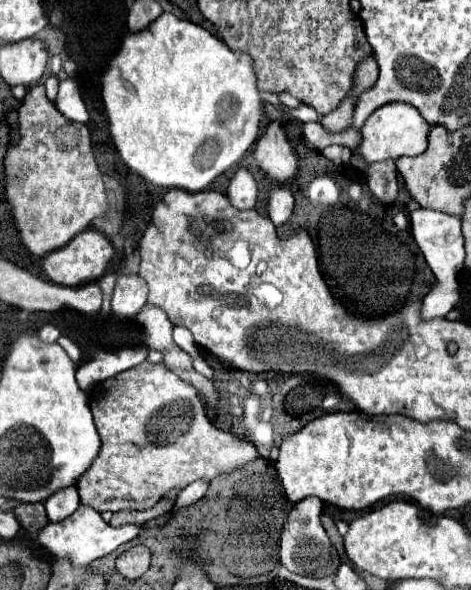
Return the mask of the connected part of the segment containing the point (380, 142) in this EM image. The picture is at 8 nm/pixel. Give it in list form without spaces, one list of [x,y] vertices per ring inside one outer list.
[[[399,101],[387,103],[387,105],[379,107],[377,111],[373,111],[373,115],[361,127],[363,141],[361,141],[359,153],[369,163],[385,161],[385,159],[399,159],[403,155],[419,155],[427,149],[429,129],[431,129],[431,125],[427,121],[423,121],[421,113],[413,105],[399,103]]]

